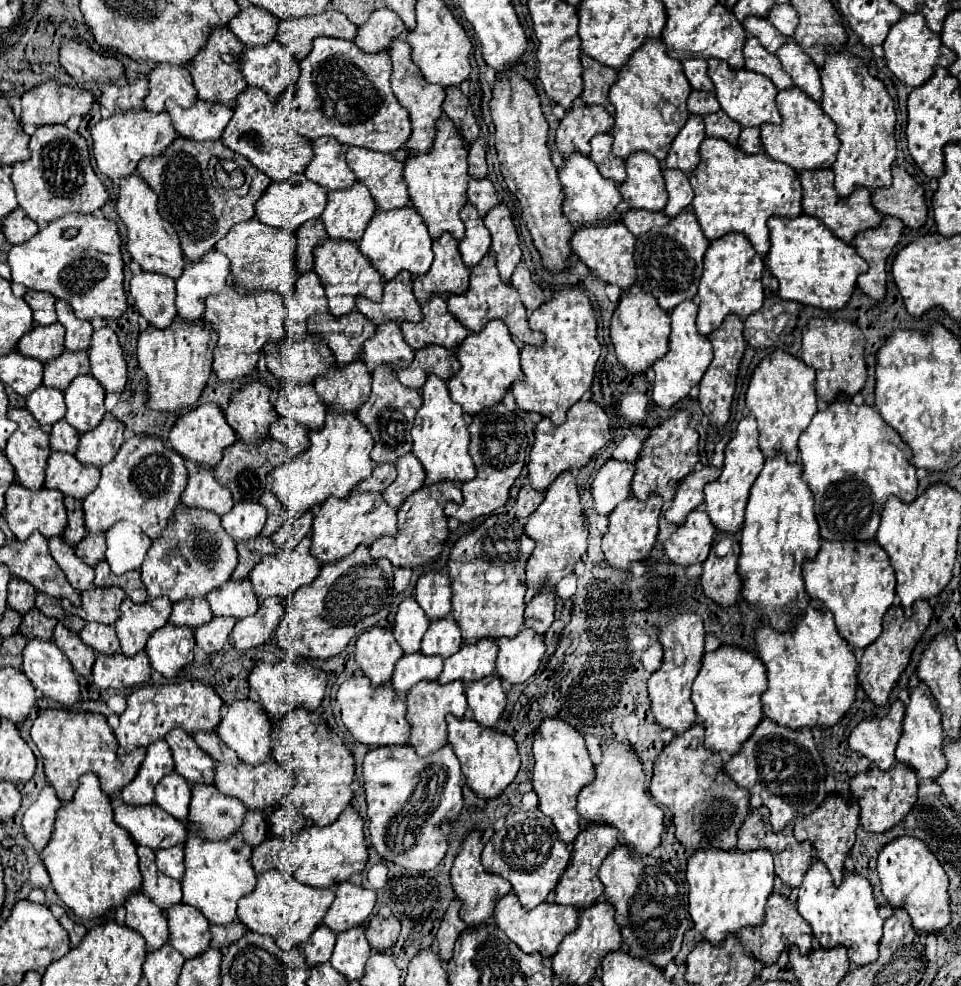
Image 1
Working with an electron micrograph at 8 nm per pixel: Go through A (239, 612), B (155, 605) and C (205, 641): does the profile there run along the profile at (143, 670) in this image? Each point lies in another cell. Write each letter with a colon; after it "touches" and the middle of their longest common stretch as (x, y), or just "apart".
A: apart
B: touches (130, 655)
C: apart

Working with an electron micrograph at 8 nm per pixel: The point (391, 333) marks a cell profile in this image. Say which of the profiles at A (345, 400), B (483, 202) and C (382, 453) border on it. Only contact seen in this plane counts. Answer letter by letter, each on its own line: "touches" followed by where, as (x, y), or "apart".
A: touches (366, 365)
B: apart
C: touches (384, 363)

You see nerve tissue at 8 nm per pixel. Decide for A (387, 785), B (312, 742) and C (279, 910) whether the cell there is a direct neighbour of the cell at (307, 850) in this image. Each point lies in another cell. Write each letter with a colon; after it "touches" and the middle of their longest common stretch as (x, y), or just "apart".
A: touches (366, 832)
B: touches (333, 821)
C: touches (308, 884)

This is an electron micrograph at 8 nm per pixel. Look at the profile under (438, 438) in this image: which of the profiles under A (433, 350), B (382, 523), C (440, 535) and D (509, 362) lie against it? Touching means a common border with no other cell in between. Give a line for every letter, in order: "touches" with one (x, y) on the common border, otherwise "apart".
A: touches (434, 375)
B: apart
C: touches (441, 482)
D: touches (454, 401)

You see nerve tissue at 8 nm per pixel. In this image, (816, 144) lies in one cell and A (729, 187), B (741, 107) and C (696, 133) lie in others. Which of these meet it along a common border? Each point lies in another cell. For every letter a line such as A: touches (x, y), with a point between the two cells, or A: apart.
A: touches (779, 161)
B: touches (778, 113)
C: apart

